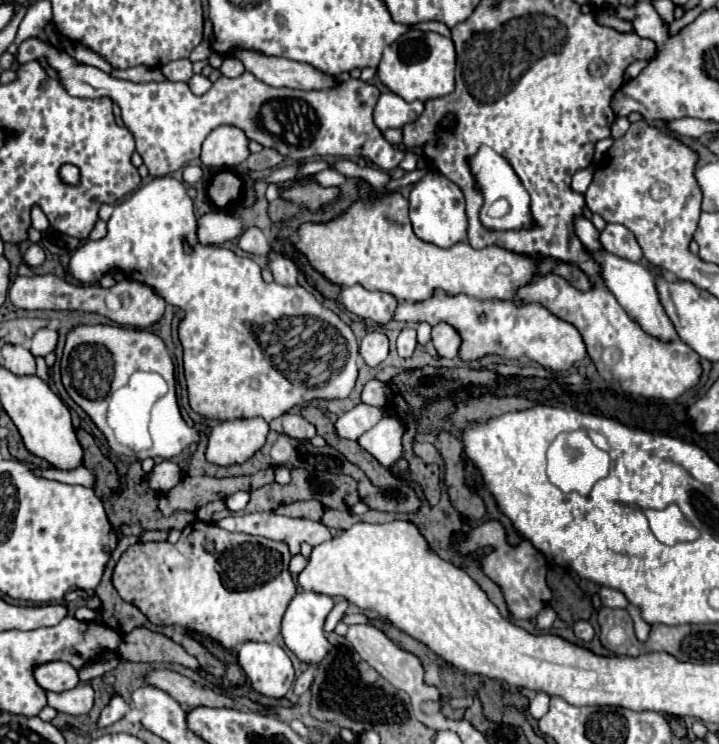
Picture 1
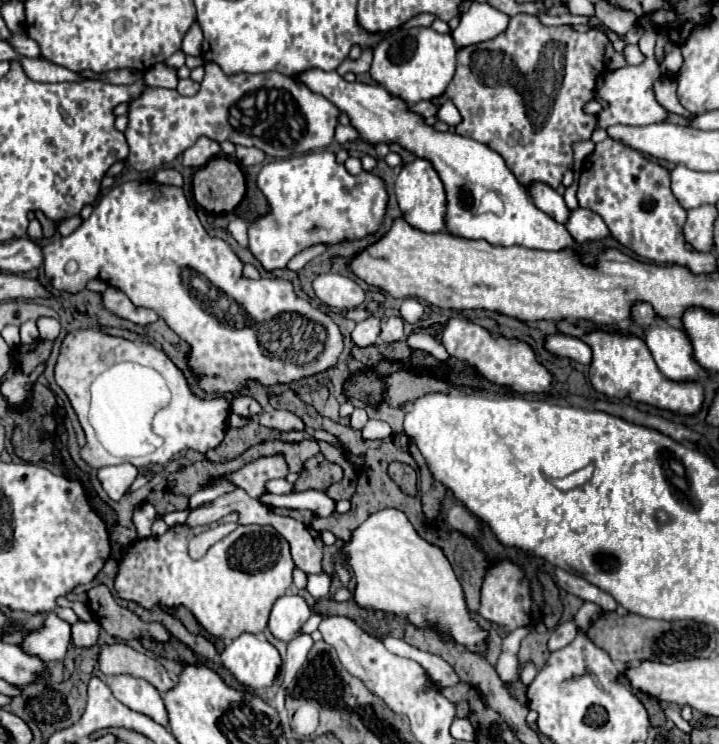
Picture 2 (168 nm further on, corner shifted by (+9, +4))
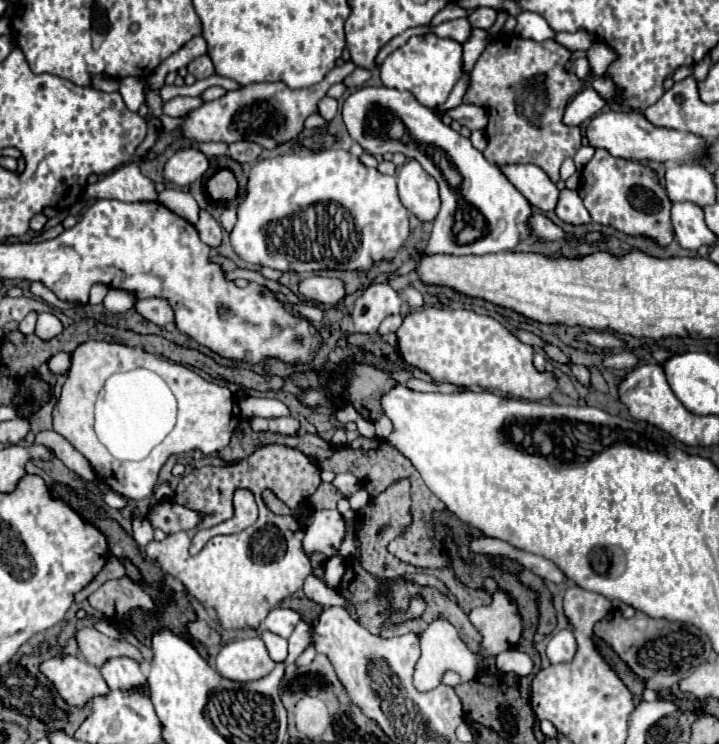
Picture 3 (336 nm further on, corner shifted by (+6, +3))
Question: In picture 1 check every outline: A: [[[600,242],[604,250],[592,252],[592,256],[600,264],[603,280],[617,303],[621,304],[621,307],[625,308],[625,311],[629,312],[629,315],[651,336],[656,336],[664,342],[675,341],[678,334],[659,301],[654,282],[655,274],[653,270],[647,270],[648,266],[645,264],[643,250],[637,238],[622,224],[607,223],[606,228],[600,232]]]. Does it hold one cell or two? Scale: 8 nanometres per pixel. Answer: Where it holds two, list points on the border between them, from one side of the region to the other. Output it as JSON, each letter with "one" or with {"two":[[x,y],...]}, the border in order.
{"A":{"two":[[604,250],[630,261],[644,262]]}}

